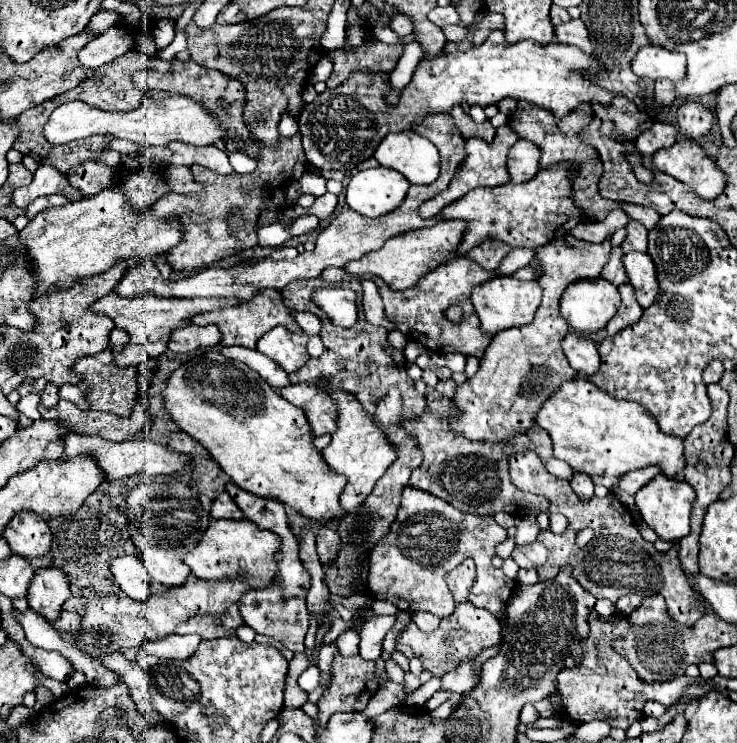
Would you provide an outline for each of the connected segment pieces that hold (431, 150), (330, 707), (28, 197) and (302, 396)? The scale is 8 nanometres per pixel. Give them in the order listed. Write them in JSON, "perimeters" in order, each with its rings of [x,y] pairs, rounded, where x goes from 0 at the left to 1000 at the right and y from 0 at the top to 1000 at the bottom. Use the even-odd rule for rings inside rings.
{"perimeters":[[[[554,178],[526,180],[507,205],[521,223],[543,231],[556,248],[586,248],[597,234],[597,207],[581,186]]],[[[464,880],[453,883],[450,891],[450,904],[448,904],[448,918],[437,939],[431,942],[431,969],[440,974],[450,961],[456,958],[486,958],[486,953],[494,953],[494,948],[505,939],[505,931],[513,929],[510,918],[510,904],[507,904],[507,891],[494,888],[488,880],[467,886]]],[[[54,223],[46,231],[46,240],[43,240],[43,245],[38,250],[22,253],[16,258],[16,272],[22,277],[27,277],[27,280],[35,280],[52,264],[65,264],[65,261],[87,261],[87,264],[92,264],[98,269],[111,266],[109,256],[98,253],[84,231],[79,231],[71,223]]],[[[393,517],[380,525],[380,533],[412,552],[426,587],[450,584],[456,579],[459,549],[431,517]]]]}

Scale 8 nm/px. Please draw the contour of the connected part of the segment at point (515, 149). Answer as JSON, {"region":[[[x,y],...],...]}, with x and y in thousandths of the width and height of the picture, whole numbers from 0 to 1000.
{"region":[[[703,188],[689,202],[689,231],[695,245],[708,248],[722,242],[730,231],[730,215],[733,215],[733,202],[727,199],[727,194],[716,188]]]}

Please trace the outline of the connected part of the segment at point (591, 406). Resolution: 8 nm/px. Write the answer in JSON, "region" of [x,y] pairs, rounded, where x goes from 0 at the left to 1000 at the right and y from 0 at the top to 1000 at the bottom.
{"region":[[[784,503],[773,511],[765,511],[754,528],[749,528],[735,549],[725,557],[725,571],[738,576],[752,598],[752,614],[757,619],[765,619],[776,627],[782,635],[795,635],[806,651],[820,651],[825,659],[839,657],[839,646],[844,638],[877,630],[877,627],[893,627],[904,641],[917,641],[928,630],[928,614],[925,614],[925,592],[912,584],[901,584],[887,560],[874,552],[868,544],[855,538],[839,538],[830,530],[809,522],[795,506]]]}

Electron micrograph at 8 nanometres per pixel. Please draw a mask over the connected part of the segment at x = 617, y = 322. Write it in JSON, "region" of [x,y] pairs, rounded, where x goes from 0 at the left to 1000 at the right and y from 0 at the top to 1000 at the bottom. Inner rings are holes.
{"region":[[[847,382],[844,388],[839,388],[839,393],[841,393],[841,398],[844,398],[844,409],[841,409],[836,425],[825,433],[825,439],[822,439],[822,452],[839,450],[844,441],[866,433],[868,425],[871,425],[871,415],[868,415],[868,409],[863,406],[863,398],[860,398],[860,393],[858,393],[858,385],[855,385],[855,382]]]}

